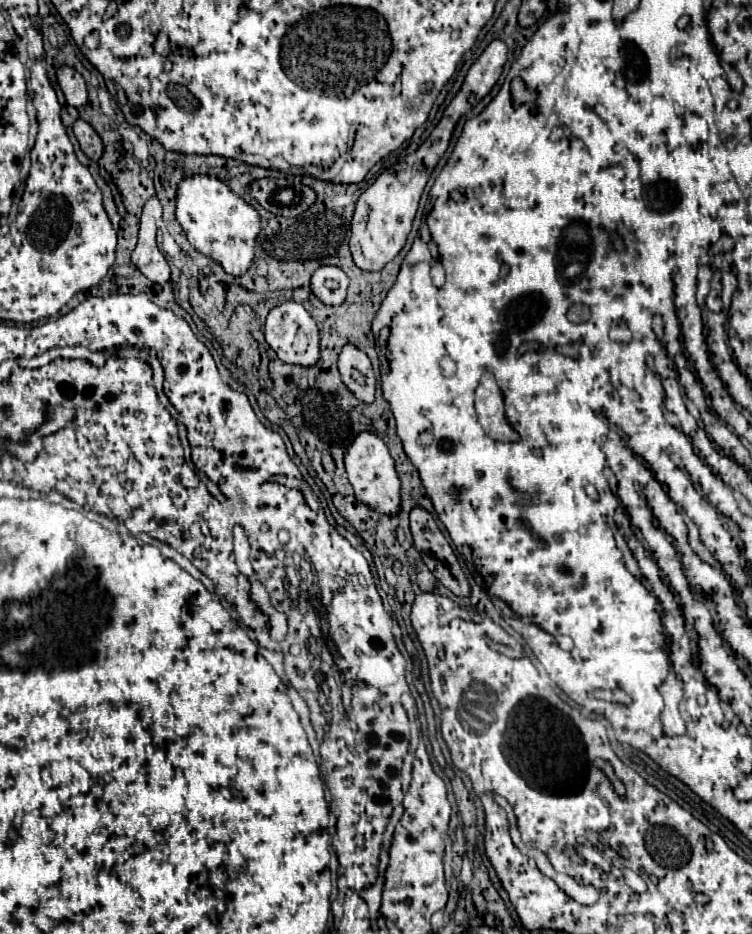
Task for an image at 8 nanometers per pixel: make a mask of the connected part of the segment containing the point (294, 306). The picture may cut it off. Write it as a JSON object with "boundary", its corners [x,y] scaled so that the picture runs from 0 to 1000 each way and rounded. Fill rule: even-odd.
{"boundary":[[[383,321],[383,323],[375,323],[372,328],[362,330],[356,334],[356,338],[354,338],[351,360],[354,360],[354,366],[359,368],[359,373],[367,377],[367,381],[375,388],[415,392],[423,385],[423,366],[426,366],[423,349],[420,349],[415,338],[407,334],[407,330],[399,323]]]}

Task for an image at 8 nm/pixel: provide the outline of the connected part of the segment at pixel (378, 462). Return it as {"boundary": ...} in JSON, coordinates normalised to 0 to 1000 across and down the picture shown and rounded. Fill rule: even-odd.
{"boundary":[[[481,463],[473,467],[473,471],[465,475],[460,488],[457,488],[463,514],[471,520],[471,529],[479,537],[489,540],[505,550],[527,550],[532,546],[532,512],[524,501],[524,493],[513,480],[513,475],[495,463]]]}

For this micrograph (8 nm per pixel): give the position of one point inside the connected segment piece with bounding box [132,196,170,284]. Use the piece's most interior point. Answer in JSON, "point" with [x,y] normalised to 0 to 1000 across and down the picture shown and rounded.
{"point":[195,276]}

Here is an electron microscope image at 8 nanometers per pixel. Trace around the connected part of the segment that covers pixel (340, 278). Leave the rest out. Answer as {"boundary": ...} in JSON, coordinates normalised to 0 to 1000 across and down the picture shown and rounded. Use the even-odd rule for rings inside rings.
{"boundary":[[[426,285],[415,293],[415,313],[423,321],[439,328],[449,328],[460,321],[463,296],[449,285]]]}

